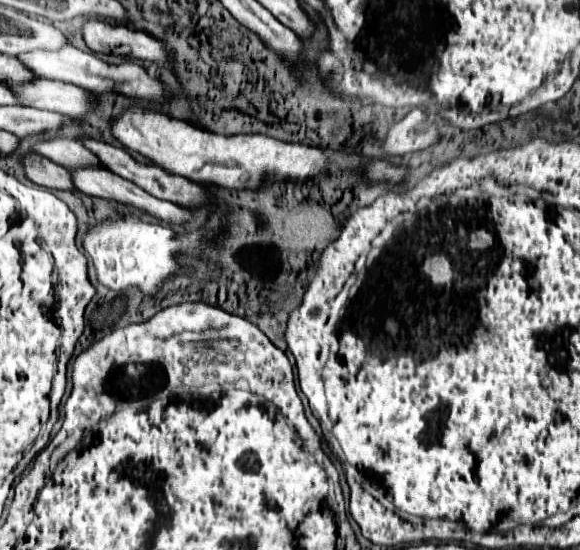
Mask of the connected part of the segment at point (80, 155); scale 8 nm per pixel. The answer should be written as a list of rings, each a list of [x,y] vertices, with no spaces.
[[[54,137],[48,141],[34,143],[32,147],[36,153],[52,159],[62,167],[84,167],[84,165],[100,165],[98,157],[94,157],[86,147],[82,147],[74,139]]]

